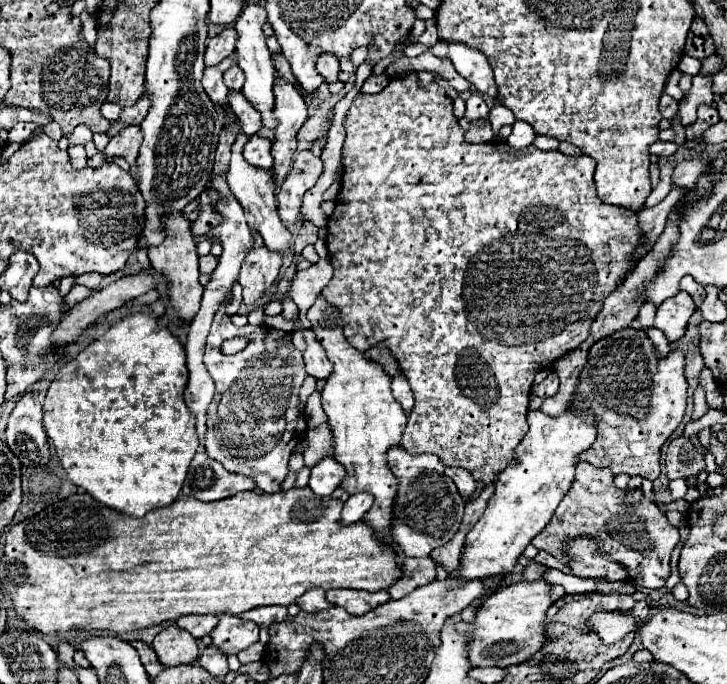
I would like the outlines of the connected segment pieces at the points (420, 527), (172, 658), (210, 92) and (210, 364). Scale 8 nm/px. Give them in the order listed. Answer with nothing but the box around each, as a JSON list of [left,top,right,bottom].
[[389,448,465,556],[153,624,197,666],[201,56,237,108],[203,308,307,492]]

